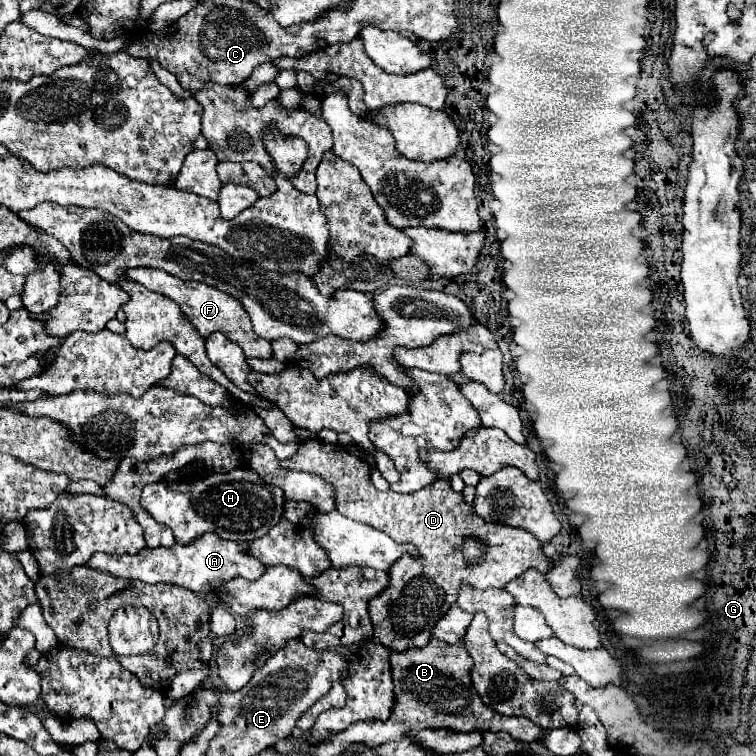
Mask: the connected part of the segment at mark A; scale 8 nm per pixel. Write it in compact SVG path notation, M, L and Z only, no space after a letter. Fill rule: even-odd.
M203 534L199 538L193 538L191 544L175 542L169 548L165 548L165 546L143 548L137 554L97 552L91 556L87 566L107 572L115 578L123 578L123 580L141 580L147 584L159 584L159 582L175 584L175 586L183 586L191 592L203 592L203 594L219 590L225 582L229 582L235 576L243 576L249 580L259 578L261 570L265 570L265 566L261 562L257 562L257 558L243 552L243 546L239 542L223 540L223 538L217 538L215 534Z

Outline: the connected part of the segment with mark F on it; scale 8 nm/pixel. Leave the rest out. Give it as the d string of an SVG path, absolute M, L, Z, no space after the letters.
M129 268L129 270L125 270L125 278L139 282L153 292L159 292L159 294L175 300L179 304L183 316L197 328L197 332L203 338L211 336L213 332L223 332L231 342L235 342L243 348L247 358L271 358L269 340L261 340L253 332L249 314L245 312L245 308L233 296L229 296L229 294L225 294L225 292L213 288L213 286L207 286L203 282L183 282L183 280L171 276L163 270L155 270L155 268Z

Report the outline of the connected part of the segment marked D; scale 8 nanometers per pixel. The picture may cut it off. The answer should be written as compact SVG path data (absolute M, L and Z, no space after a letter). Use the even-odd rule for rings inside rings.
M319 438L299 442L297 454L283 460L281 466L321 476L335 488L335 504L343 516L369 524L395 542L409 542L419 548L417 560L405 554L389 568L387 588L369 600L375 640L395 652L425 646L433 634L433 626L457 600L457 592L463 584L479 590L505 588L507 582L521 576L527 568L537 568L539 572L549 568L547 556L541 552L543 544L537 542L533 534L521 528L485 522L473 512L473 506L463 502L461 494L451 490L449 480L435 480L411 494L379 492L371 482L369 466L365 466L359 456L351 454L341 444L329 444ZM467 538L479 538L485 546L477 562L467 562L463 556Z

